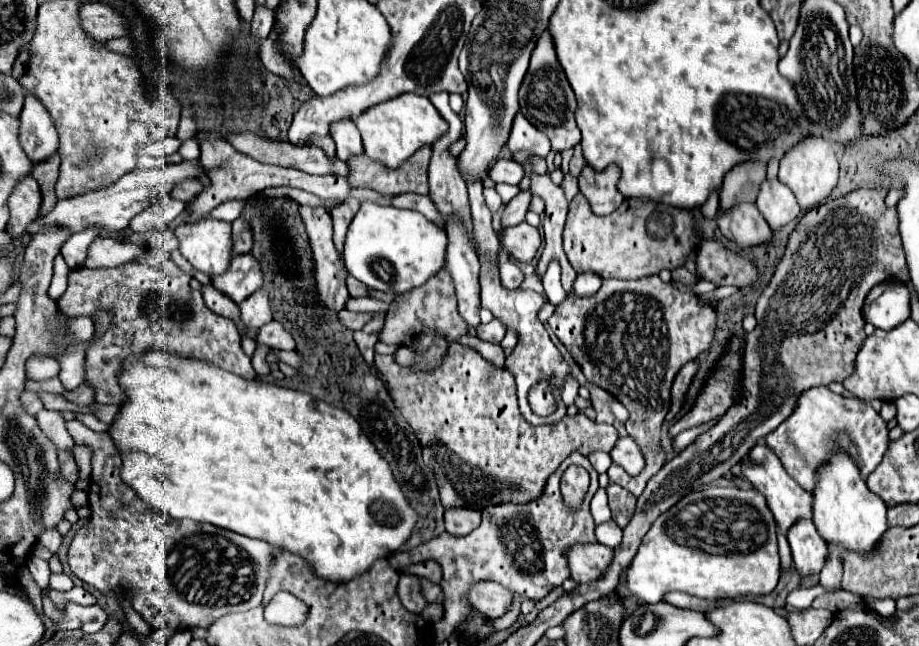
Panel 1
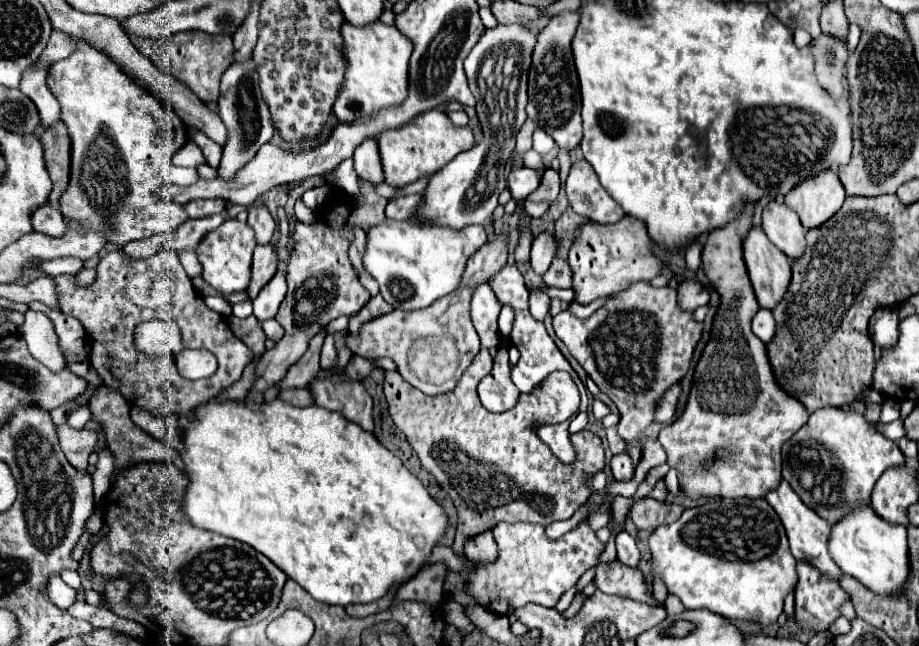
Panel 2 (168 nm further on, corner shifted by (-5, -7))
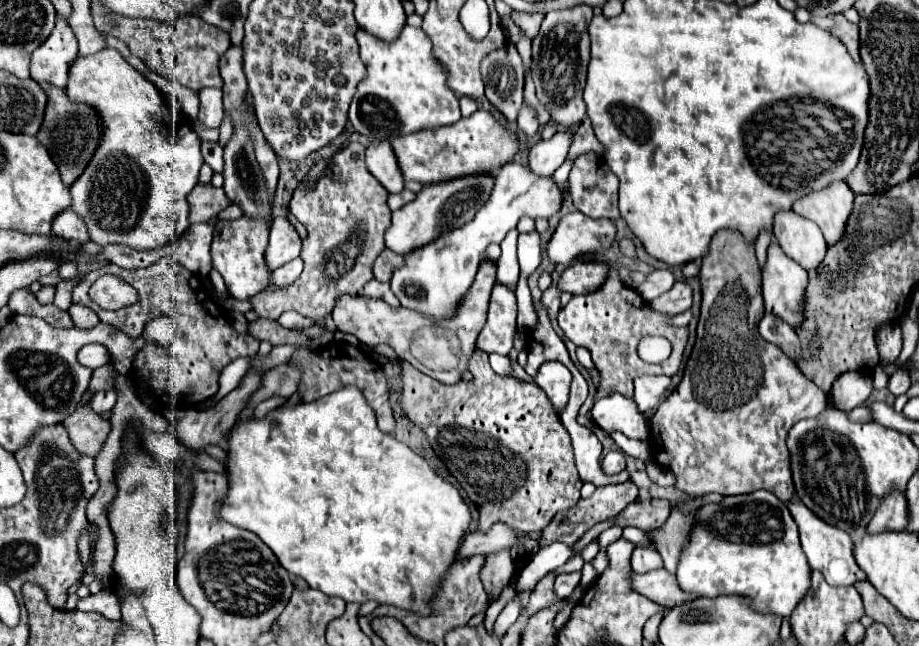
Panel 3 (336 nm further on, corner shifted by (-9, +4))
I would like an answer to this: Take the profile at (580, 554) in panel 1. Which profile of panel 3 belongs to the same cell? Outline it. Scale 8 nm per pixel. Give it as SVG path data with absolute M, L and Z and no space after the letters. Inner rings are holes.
M657 569L657 571L651 571L647 575L635 573L631 577L631 583L633 583L633 589L637 589L641 595L649 597L651 601L657 601L659 605L663 605L667 609L697 599L691 593L685 593L677 585L677 577L667 573L665 569Z

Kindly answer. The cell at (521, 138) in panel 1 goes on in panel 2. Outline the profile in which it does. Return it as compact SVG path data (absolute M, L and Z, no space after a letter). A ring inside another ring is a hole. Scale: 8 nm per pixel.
M535 128L533 132L533 150L537 150L539 154L549 154L553 150L555 142L551 140L549 134L545 134L541 128Z

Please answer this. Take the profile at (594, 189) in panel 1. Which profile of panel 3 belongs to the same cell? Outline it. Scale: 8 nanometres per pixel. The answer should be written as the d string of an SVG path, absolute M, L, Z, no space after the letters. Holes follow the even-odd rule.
M585 153L575 159L575 165L569 175L569 195L575 203L575 207L585 213L591 219L619 219L619 181L611 173L611 169L605 165L605 161L597 153Z

